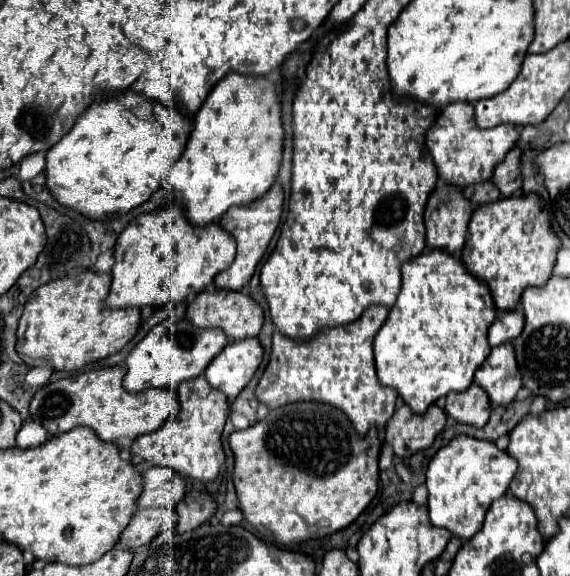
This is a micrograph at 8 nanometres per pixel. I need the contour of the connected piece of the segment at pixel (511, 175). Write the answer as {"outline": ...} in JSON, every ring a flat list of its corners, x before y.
{"outline":[[513,148,505,160,495,168,491,182,499,188,503,198,513,196,521,188,521,172,519,172,519,158,521,158,521,148]]}

